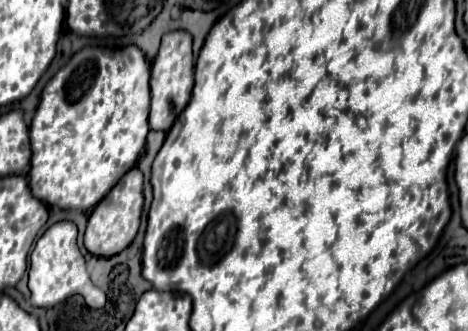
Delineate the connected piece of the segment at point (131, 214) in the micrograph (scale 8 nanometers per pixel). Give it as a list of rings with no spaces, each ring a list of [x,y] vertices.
[[[132,167],[112,189],[110,193],[94,207],[88,227],[84,233],[84,245],[92,255],[98,257],[112,257],[120,253],[124,247],[132,243],[132,239],[138,233],[140,227],[140,215],[142,215],[144,195],[142,195],[142,171],[138,167]]]

